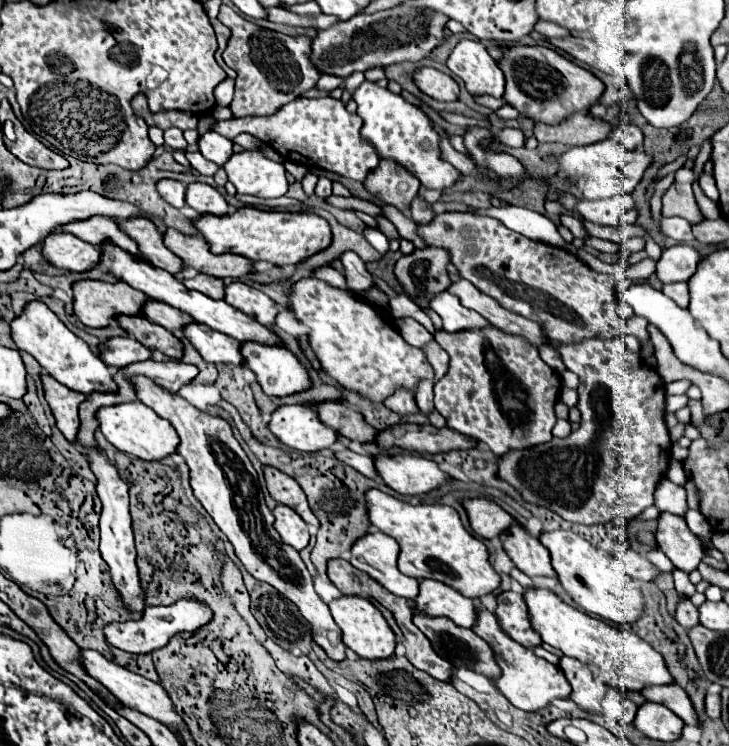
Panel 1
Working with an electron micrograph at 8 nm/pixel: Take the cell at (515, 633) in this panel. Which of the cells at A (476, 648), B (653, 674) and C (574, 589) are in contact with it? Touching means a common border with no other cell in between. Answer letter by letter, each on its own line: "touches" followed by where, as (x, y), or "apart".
A: apart
B: touches (530, 617)
C: apart

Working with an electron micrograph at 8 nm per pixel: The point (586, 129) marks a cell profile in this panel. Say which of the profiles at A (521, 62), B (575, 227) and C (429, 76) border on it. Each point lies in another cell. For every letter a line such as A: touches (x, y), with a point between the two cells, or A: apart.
A: touches (561, 120)
B: apart
C: apart

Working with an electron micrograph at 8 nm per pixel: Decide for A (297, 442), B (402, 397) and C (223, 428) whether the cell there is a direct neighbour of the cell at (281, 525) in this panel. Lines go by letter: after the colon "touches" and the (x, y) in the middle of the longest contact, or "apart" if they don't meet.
A: apart
B: apart
C: touches (280, 535)

